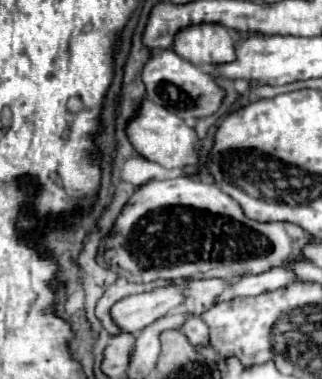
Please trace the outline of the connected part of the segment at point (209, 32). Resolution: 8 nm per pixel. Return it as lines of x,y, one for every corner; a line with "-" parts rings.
192,25
178,33
174,51
194,65
222,65
236,59
236,41
222,25

